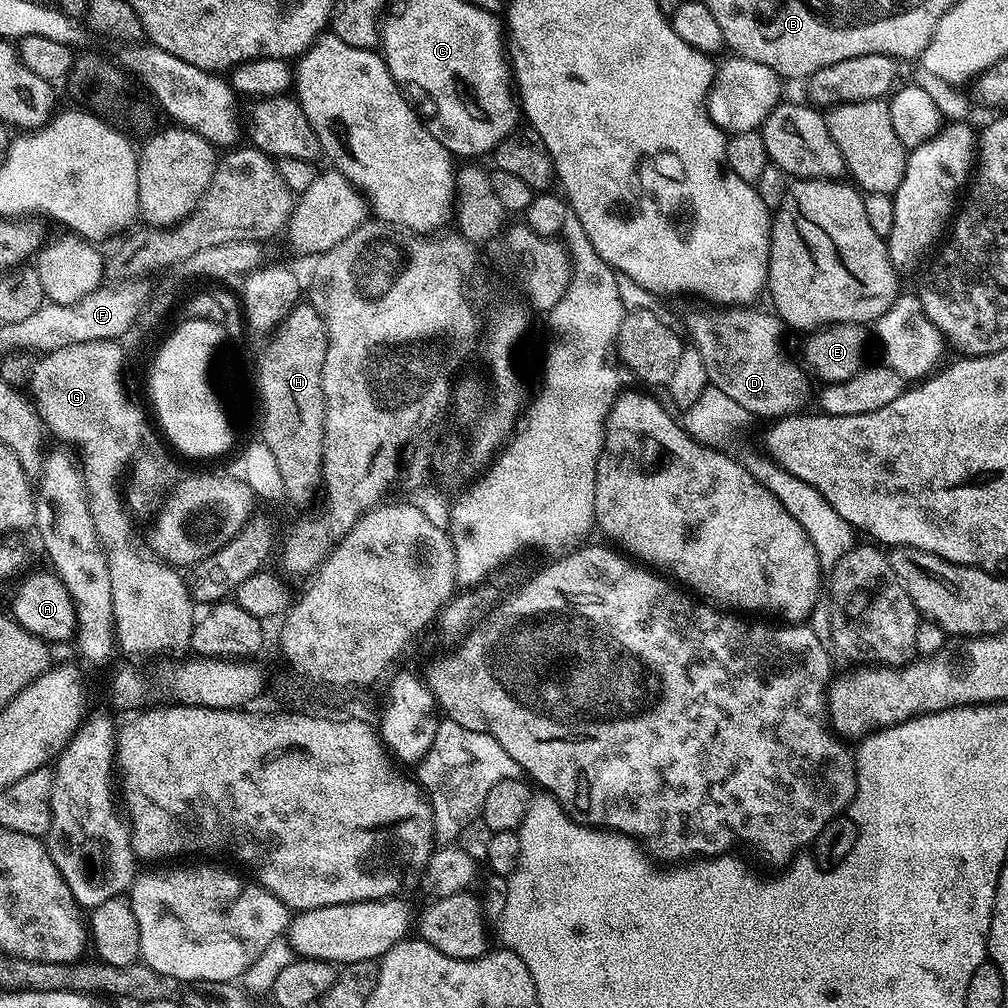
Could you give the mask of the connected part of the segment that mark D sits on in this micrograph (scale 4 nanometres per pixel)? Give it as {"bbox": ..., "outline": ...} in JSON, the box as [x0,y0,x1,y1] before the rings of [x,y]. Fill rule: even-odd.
{"bbox":[684,306,814,418],"outline":[[[722,306],[708,311],[712,312],[690,313],[684,324],[692,335],[690,344],[702,356],[709,385],[734,398],[752,418],[779,418],[807,409],[808,399],[814,396],[813,381],[788,357],[784,349],[786,325],[775,311],[759,312],[756,306]]]}

